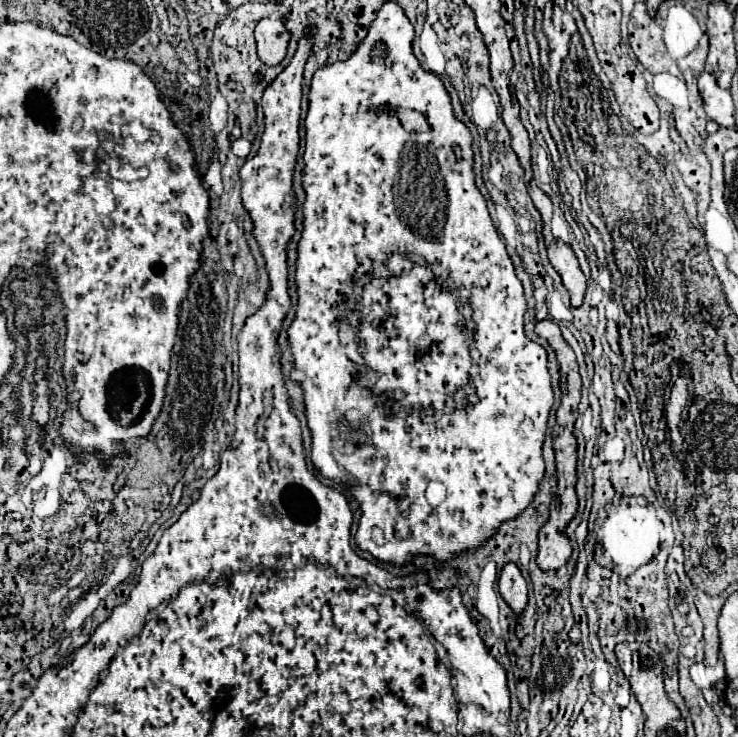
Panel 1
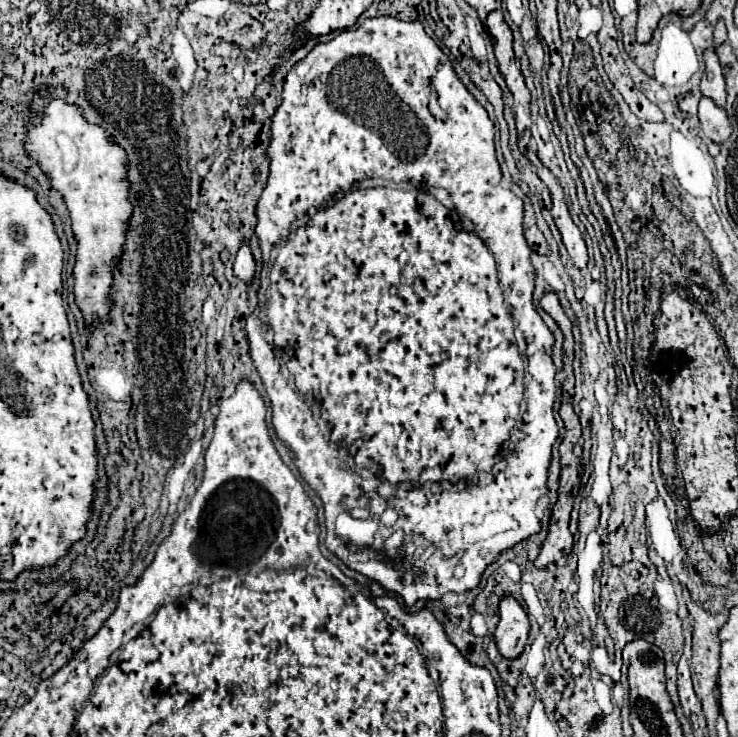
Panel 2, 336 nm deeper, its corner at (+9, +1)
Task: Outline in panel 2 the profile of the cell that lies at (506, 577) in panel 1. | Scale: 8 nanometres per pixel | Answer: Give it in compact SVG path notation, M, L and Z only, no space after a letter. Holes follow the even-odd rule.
M512 596L502 598L500 622L494 632L494 642L498 646L498 652L508 660L518 658L528 642L528 632L530 632L530 622L524 608Z

